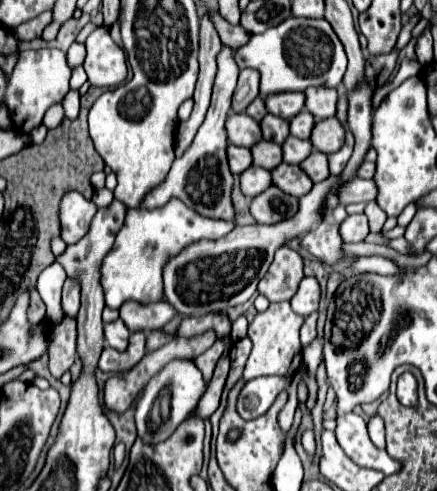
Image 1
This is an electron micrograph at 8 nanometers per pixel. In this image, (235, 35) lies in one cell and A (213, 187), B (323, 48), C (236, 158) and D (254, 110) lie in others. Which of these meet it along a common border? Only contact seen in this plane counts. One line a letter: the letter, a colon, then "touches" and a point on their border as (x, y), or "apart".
A: touches (229, 47)
B: touches (244, 44)
C: apart
D: apart

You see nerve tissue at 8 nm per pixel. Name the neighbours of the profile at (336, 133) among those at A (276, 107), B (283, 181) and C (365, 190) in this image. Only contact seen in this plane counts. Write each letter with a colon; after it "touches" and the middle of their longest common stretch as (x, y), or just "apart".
A: apart
B: apart
C: apart

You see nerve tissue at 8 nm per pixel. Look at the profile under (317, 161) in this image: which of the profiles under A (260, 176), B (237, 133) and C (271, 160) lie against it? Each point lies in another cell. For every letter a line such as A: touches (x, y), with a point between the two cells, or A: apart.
A: apart
B: apart
C: apart

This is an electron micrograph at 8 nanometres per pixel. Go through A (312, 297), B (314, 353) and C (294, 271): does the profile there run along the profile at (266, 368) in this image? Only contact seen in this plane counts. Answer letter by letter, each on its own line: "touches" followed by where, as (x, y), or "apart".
A: touches (295, 312)
B: touches (302, 355)
C: touches (280, 300)

